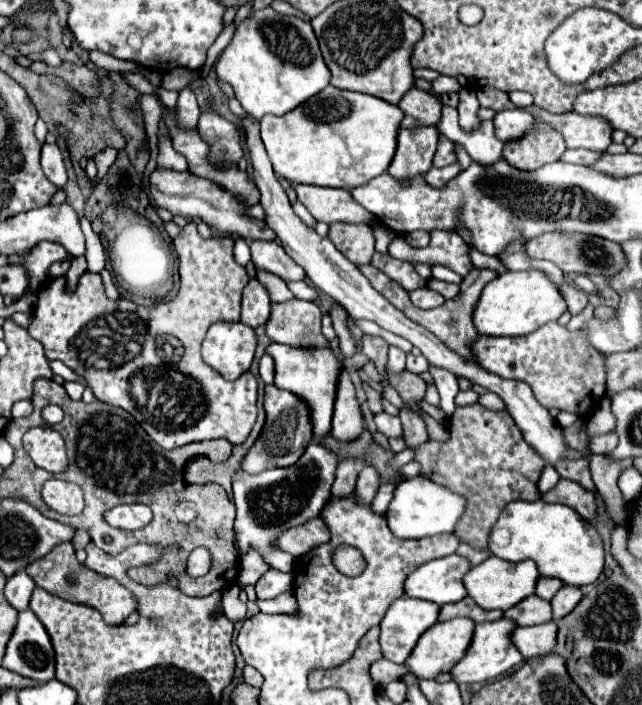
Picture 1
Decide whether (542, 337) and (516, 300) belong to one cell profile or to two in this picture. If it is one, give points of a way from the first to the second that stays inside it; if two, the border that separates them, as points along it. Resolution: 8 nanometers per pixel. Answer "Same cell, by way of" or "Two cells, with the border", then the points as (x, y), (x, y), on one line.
Two cells, with the border (478, 335), (492, 337), (526, 336), (549, 322), (557, 321)

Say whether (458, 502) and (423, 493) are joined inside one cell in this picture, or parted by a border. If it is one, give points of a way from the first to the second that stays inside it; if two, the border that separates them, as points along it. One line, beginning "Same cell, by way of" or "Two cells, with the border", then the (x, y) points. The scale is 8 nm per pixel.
Same cell, by way of (441, 495)

